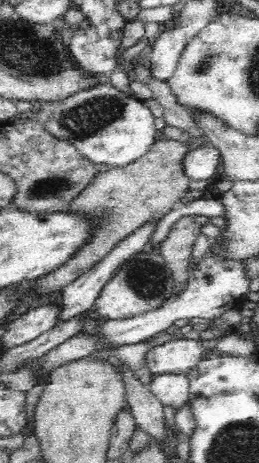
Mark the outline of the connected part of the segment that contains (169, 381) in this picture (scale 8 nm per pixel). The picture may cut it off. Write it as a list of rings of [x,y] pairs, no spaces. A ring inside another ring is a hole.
[[[183,373],[155,374],[148,384],[148,390],[151,395],[159,398],[163,405],[171,405],[171,407],[176,408],[188,399],[189,377]]]

